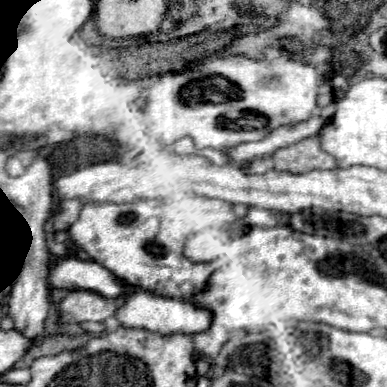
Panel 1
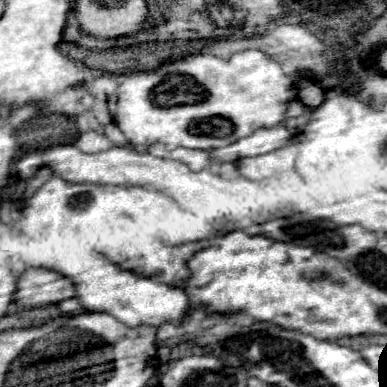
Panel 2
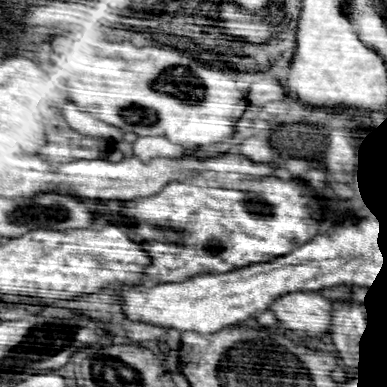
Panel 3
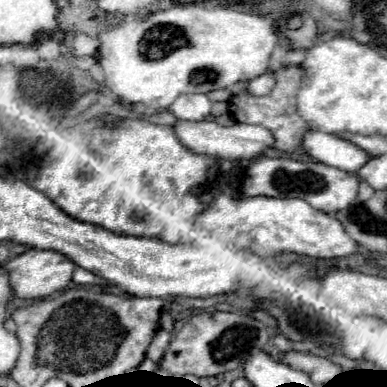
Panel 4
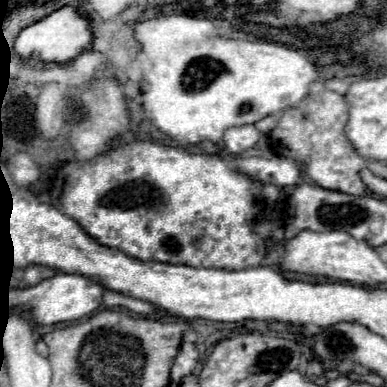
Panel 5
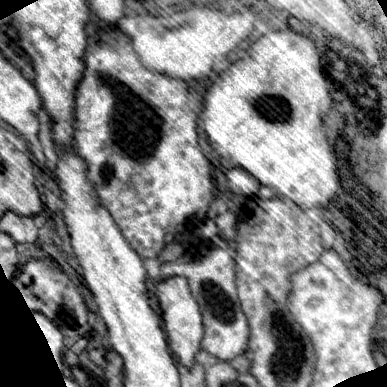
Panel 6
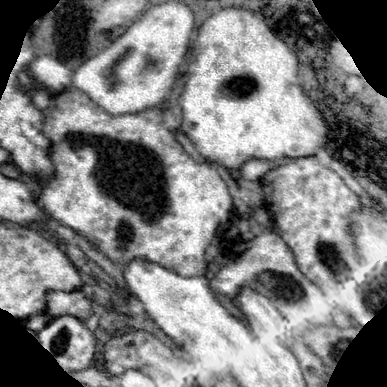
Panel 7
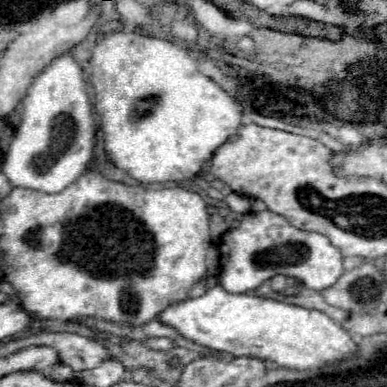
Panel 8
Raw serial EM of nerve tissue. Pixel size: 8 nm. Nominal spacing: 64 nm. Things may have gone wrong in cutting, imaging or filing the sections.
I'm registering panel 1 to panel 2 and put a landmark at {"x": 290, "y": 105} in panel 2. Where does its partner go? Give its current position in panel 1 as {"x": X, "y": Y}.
{"x": 317, "y": 93}

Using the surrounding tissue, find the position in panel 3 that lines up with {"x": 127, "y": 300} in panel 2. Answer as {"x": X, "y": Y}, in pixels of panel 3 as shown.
{"x": 213, "y": 304}

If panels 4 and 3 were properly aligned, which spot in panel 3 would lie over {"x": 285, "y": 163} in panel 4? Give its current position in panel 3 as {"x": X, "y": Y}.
{"x": 53, "y": 197}

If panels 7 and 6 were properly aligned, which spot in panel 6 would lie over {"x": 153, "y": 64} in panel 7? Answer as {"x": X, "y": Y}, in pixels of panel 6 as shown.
{"x": 202, "y": 46}

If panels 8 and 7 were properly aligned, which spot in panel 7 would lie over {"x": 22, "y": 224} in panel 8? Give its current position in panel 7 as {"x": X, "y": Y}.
{"x": 66, "y": 126}

